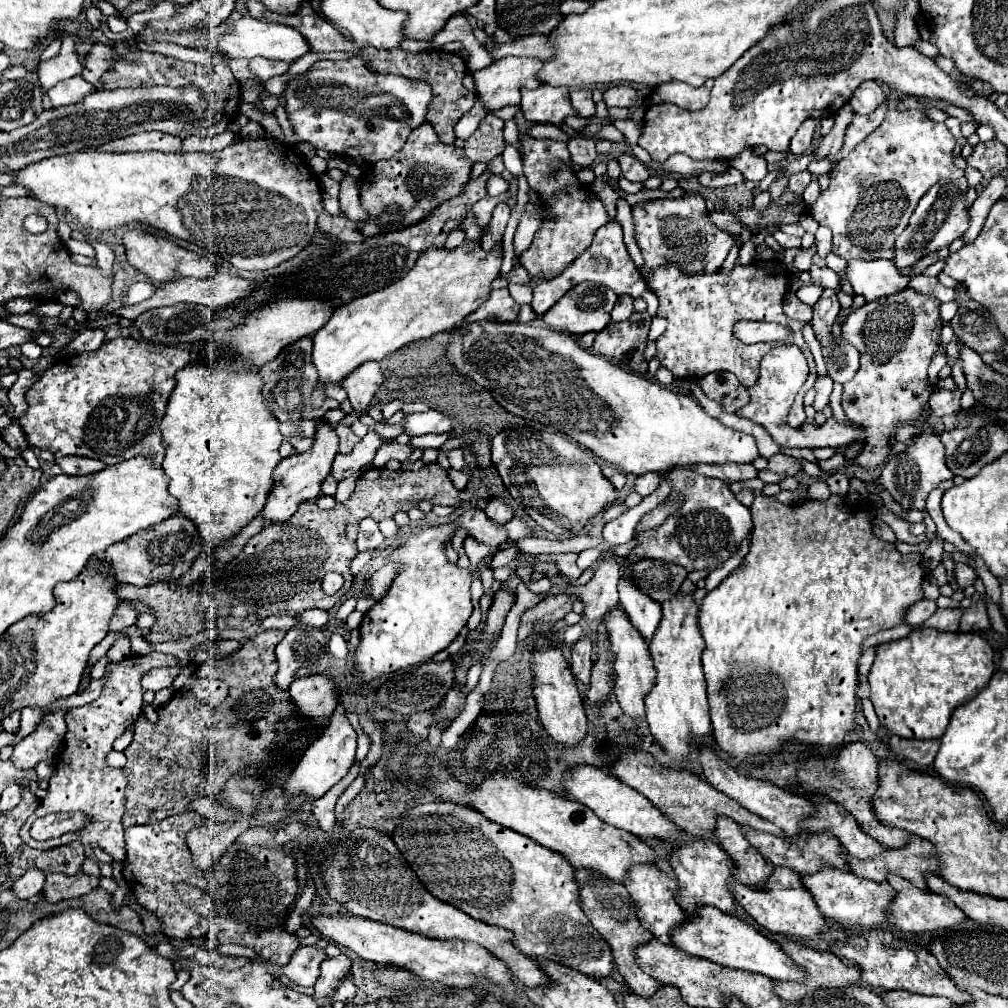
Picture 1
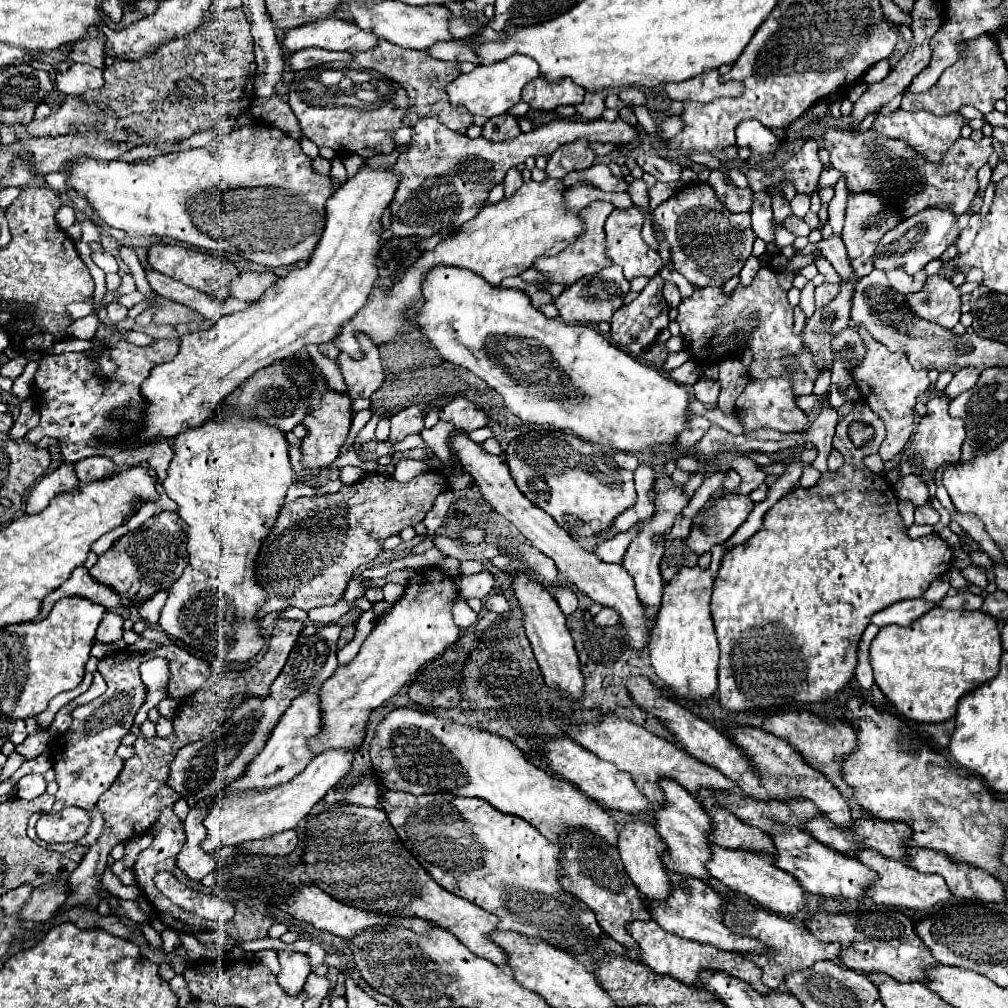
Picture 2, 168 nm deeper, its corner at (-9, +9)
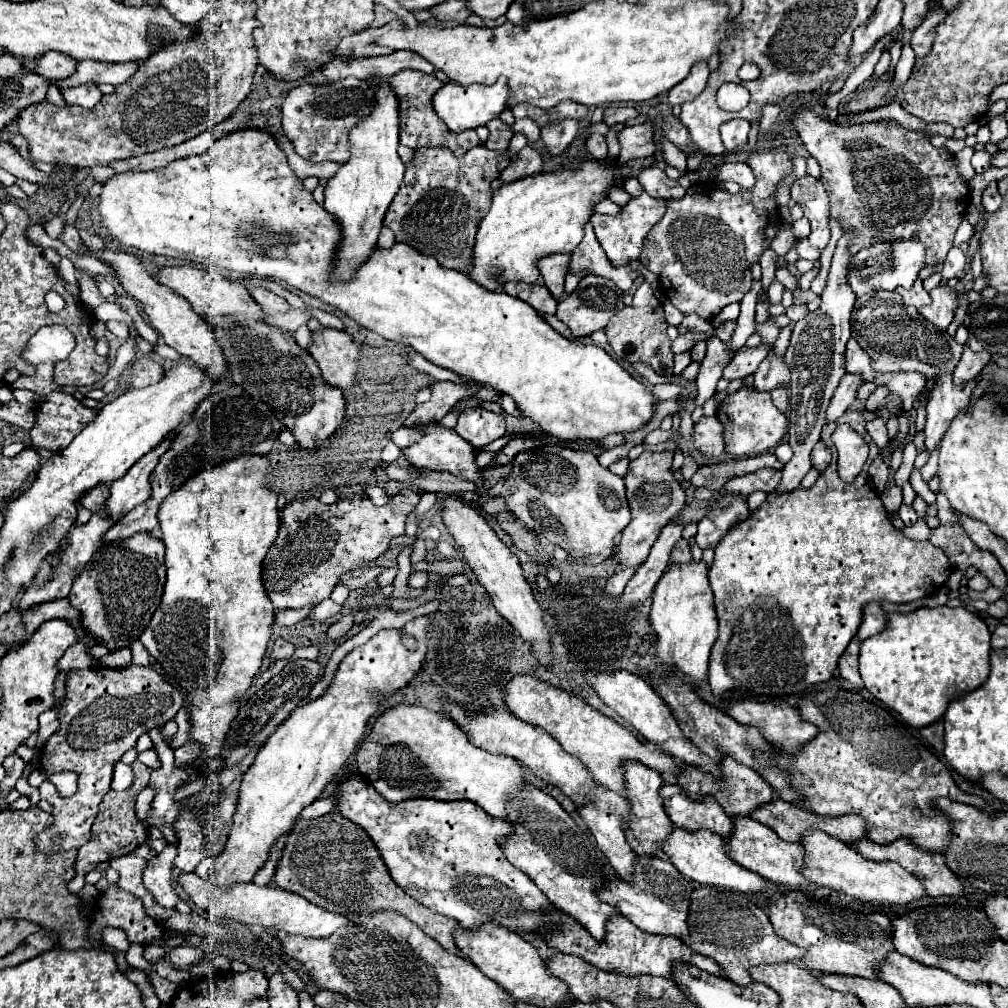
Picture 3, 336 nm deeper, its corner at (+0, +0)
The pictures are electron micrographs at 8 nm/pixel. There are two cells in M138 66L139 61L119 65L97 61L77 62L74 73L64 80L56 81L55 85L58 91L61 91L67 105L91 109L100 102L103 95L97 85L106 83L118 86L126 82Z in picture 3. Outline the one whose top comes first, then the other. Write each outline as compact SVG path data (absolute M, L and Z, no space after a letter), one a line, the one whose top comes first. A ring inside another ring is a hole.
M83 61L77 62L76 70L70 77L55 82L58 91L64 91L84 84L112 84L114 87L122 84L136 72L140 62L119 63L119 65L97 62Z
M84 84L77 87L61 91L64 101L67 105L81 106L85 109L91 109L100 102L102 92L98 89L97 85Z

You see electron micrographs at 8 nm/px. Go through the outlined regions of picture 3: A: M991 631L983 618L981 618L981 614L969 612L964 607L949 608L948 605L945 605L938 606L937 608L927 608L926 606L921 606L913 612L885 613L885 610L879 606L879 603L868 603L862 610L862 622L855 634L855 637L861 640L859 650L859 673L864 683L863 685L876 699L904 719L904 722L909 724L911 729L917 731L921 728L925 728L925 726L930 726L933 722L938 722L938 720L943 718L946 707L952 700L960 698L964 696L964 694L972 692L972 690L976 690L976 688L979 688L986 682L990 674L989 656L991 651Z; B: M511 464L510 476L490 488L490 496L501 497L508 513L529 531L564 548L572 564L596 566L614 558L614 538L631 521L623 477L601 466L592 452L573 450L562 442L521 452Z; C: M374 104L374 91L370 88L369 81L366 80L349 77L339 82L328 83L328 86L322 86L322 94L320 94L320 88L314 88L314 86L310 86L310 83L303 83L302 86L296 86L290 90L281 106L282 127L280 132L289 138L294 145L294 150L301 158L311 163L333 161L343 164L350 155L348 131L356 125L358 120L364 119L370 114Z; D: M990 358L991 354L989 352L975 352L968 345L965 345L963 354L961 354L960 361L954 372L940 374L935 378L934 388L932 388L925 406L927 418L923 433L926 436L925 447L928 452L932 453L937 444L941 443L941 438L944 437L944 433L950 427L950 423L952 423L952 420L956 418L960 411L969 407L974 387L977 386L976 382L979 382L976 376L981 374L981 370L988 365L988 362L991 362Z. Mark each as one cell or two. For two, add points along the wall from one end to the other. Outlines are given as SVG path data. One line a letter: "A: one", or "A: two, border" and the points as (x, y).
A: two, border (886, 613), (883, 629), (861, 641)
B: one
C: one
D: two, border (952, 373), (952, 380), (957, 384), (962, 384), (975, 377)

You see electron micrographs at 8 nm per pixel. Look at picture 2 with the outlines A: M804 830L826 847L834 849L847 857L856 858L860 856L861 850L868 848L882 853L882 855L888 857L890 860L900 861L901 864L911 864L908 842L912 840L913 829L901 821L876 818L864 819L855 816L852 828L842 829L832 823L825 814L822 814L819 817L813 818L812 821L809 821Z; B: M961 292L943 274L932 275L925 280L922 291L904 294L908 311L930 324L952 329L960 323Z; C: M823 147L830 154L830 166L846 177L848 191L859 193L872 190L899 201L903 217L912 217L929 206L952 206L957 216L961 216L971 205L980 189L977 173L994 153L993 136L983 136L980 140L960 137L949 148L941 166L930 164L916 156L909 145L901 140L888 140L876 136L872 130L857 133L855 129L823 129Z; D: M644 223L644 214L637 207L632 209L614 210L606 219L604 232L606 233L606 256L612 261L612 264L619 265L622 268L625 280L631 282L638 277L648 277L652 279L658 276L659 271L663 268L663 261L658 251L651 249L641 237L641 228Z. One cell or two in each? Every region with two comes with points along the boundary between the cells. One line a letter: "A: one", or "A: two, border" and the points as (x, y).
A: one
B: one
C: one
D: one

